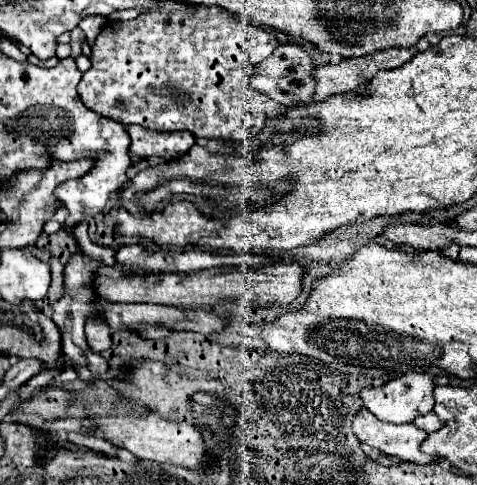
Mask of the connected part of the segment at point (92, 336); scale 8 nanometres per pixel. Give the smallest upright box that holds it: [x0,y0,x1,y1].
[86,320,110,352]

